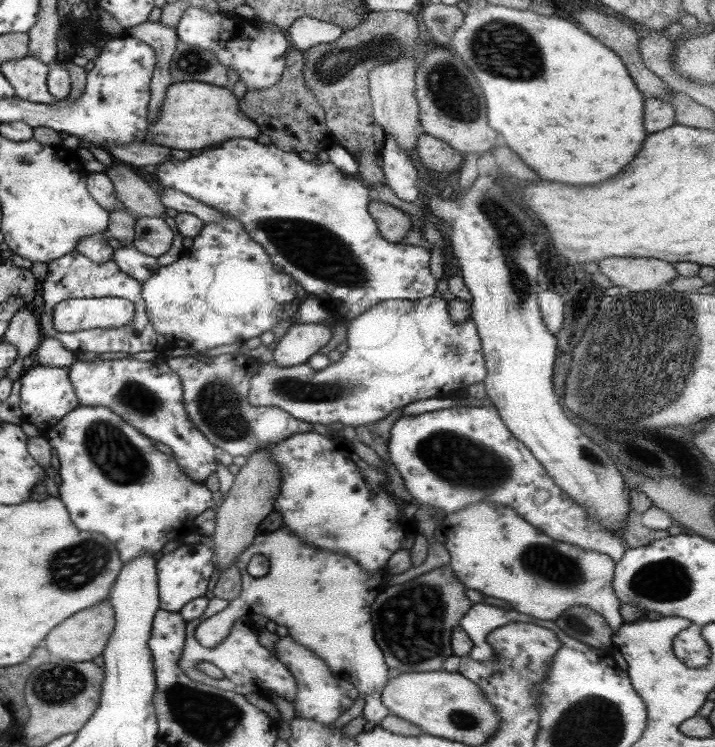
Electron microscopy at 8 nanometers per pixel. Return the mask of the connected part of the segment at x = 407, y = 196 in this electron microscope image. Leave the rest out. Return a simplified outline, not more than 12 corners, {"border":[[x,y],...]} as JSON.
{"border":[[385,134],[380,150],[387,188],[400,200],[419,196],[419,170]]}

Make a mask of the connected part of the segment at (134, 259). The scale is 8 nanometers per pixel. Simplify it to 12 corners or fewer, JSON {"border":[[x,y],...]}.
{"border":[[133,247],[112,254],[124,273],[142,283],[152,275],[157,260]]}

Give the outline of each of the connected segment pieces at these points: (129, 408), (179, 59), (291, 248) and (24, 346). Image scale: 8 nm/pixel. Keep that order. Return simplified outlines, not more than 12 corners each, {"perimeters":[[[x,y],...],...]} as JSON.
{"perimeters":[[[166,351],[68,366],[78,404],[168,446],[203,483],[217,449],[191,424]],[[177,41],[173,82],[199,80],[227,90],[226,68],[211,51]],[[239,137],[157,166],[349,321],[435,292],[367,185]],[[14,313],[2,340],[32,356],[43,337],[36,314]]]}

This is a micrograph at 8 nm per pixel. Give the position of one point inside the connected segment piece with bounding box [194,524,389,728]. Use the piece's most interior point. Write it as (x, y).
(323, 599)

